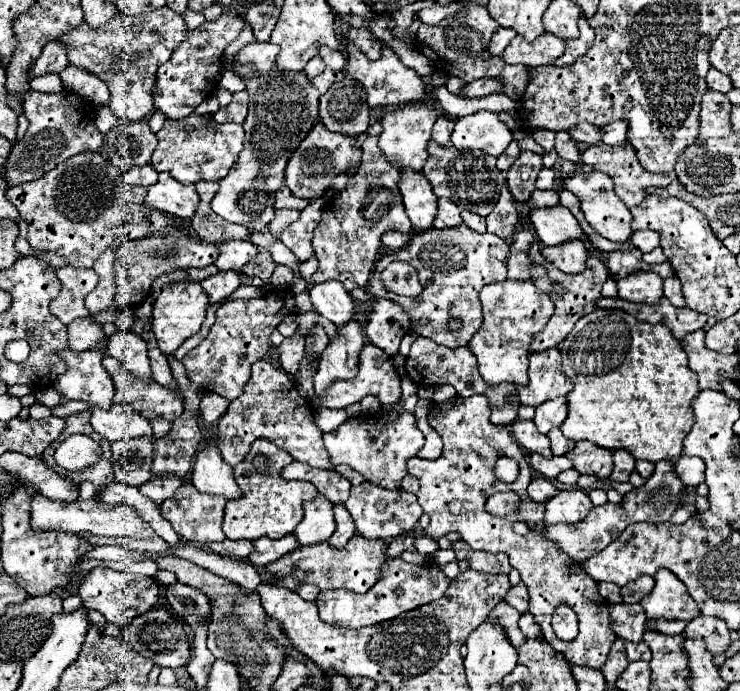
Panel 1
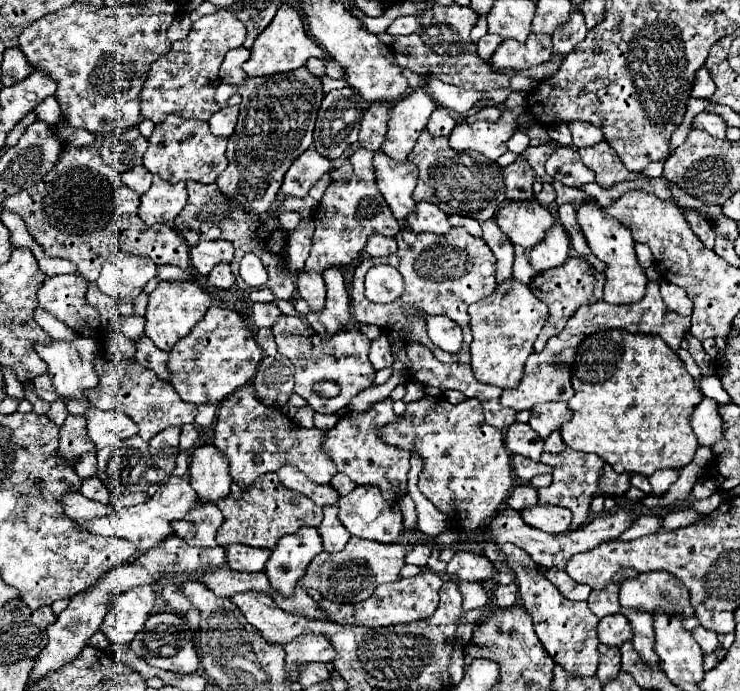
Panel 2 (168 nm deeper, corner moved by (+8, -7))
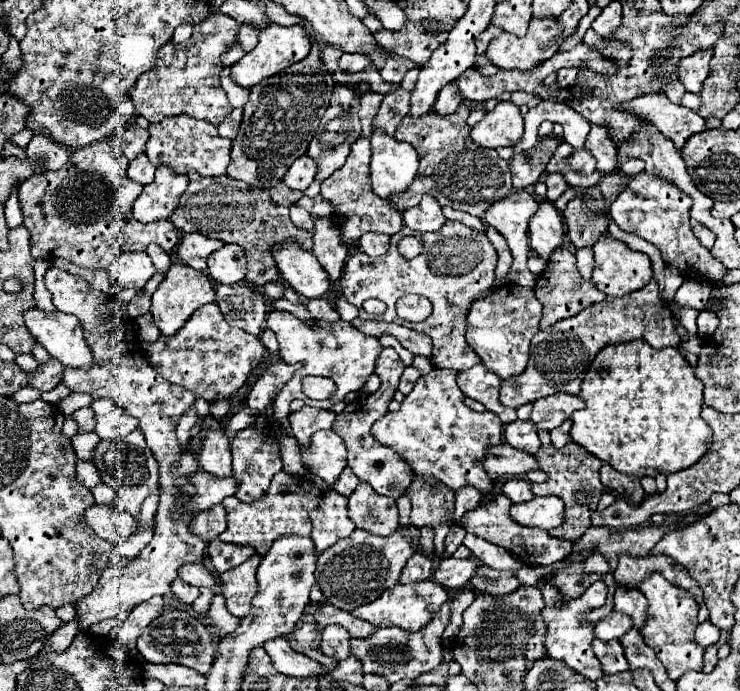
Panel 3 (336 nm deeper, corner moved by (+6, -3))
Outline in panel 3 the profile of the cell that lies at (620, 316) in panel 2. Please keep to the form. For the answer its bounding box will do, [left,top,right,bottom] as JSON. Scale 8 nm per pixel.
[501,279,681,407]

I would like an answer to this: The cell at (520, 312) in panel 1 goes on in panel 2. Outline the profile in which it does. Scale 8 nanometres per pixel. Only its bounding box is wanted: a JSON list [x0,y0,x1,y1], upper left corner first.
[469,279,547,389]

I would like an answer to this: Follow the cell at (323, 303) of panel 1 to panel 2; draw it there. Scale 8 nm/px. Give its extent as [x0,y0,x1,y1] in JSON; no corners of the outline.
[297,271,325,311]

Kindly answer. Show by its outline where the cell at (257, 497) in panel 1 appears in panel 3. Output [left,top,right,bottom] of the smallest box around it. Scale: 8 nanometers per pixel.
[219,471,321,555]

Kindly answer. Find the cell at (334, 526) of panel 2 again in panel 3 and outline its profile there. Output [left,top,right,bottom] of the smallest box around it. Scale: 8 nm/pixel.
[311,491,355,553]

